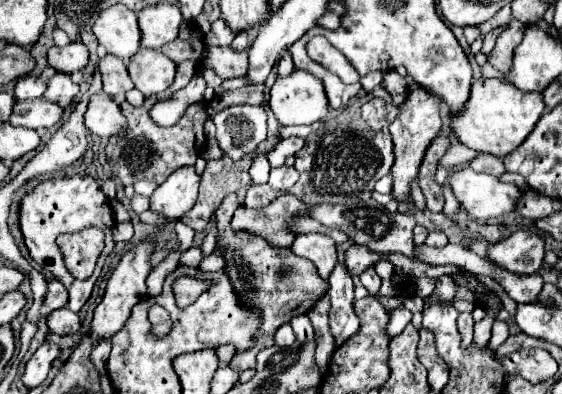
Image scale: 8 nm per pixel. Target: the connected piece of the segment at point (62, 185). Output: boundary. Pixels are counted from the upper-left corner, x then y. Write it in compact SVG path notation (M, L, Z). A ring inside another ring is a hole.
M72 174L72 176L62 176L62 178L52 178L52 180L44 180L40 182L34 190L30 190L22 202L20 202L20 230L24 236L24 244L30 250L30 258L40 264L46 272L50 272L58 282L62 282L68 290L68 308L72 312L78 312L84 302L90 298L94 282L104 266L106 256L112 252L114 248L114 240L112 240L112 228L114 228L114 214L112 208L106 200L106 196L100 190L100 184L88 176L88 174ZM96 226L106 234L106 246L100 254L100 260L96 264L94 274L88 280L76 280L66 264L58 244L56 244L56 236L62 232L78 232L80 228L90 228Z

